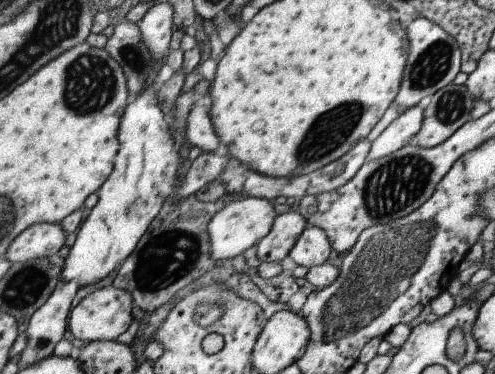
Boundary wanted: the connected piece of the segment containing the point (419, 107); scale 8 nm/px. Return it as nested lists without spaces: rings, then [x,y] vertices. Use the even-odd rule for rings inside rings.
[[[424,103],[416,104],[398,116],[370,143],[366,161],[378,160],[413,142],[422,124]]]

